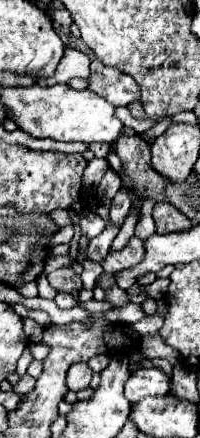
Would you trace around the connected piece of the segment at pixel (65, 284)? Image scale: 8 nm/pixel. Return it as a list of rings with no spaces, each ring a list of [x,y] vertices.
[[[57,268],[51,274],[47,274],[49,284],[59,292],[71,292],[71,290],[81,290],[81,278],[71,270],[71,268]]]

